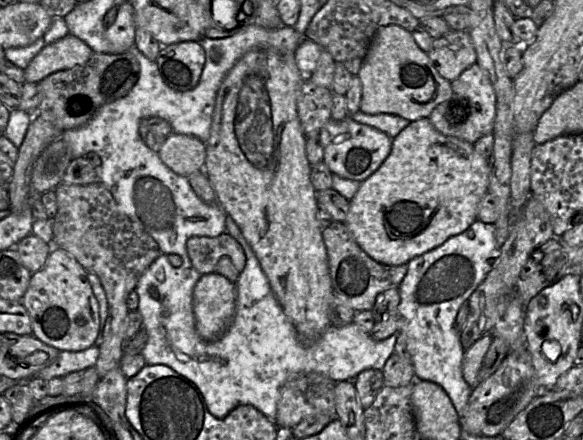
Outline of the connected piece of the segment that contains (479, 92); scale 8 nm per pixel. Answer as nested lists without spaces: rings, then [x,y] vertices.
[[[477,63],[466,69],[451,82],[452,97],[437,105],[428,116],[436,130],[474,143],[482,136],[493,133],[497,97],[488,74]]]

